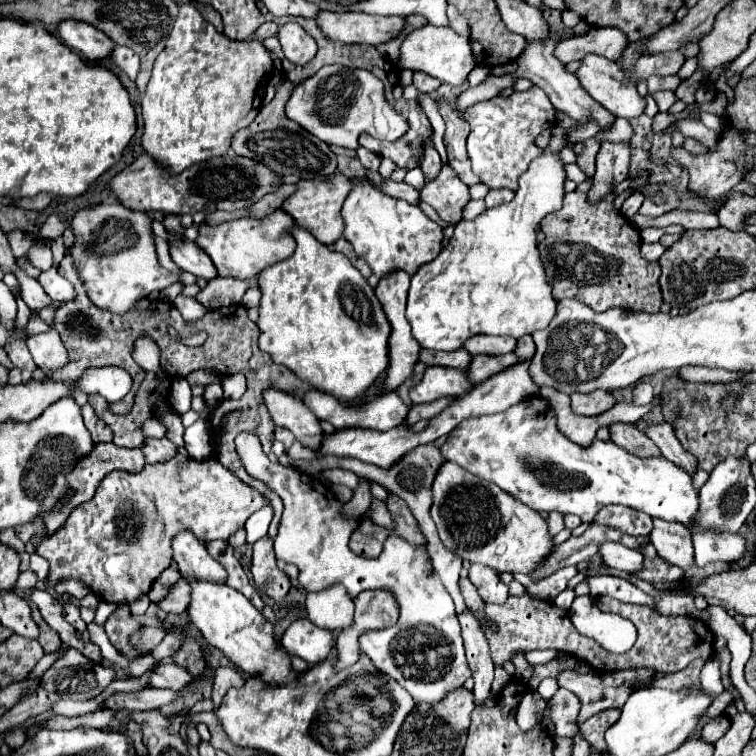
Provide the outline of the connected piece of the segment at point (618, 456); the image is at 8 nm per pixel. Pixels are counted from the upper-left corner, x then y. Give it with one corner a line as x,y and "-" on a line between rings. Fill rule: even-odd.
541,397
525,399
495,415
463,421
449,433
449,441
441,451
447,461
497,483
539,513
573,513
583,523
593,523
601,507
625,505
647,513
651,519
677,521
685,527
695,523
697,489
681,467
663,457
635,457
613,441
595,439
589,447
579,447
557,429
555,411

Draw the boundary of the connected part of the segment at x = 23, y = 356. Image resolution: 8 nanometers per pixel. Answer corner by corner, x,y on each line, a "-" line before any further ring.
11,337
9,343
7,343
3,349
7,351
7,355
9,355
9,359
13,361
13,365
21,369
23,381
31,381
31,379
33,379
33,371
37,369
37,365
35,365
33,359
31,359
31,353
29,353
29,349
27,349
27,345
25,345
25,339

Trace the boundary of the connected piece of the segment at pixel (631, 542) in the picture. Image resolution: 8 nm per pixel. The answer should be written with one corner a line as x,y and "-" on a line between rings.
593,523
581,537
569,537
565,543
557,545
555,551
547,557
545,565
531,573
531,577
535,579
543,579
563,567
569,567
569,565
583,565
587,563
597,547
603,543
603,541
617,541
617,543
623,543
631,549
641,549
649,543
649,537
633,537
613,529
613,527
605,527
605,525
599,525
599,523

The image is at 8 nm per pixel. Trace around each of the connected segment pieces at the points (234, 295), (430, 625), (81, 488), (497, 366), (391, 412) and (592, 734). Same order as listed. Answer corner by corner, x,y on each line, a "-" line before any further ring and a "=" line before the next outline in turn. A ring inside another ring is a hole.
217,277
207,281
207,285
195,295
195,299
205,307
205,309
217,309
223,305
233,305
239,303
247,287
257,285
257,277
241,281
233,277
=
239,433
235,437
235,445
245,471
253,479
263,481
283,501
283,515
279,533
275,537
275,555
277,559
297,565
297,579
301,587
307,591
321,591
341,583
345,585
349,597
357,597
365,589
383,589
397,597
397,605
401,605
399,621
393,627
381,631
381,645
377,645
377,633
373,633
369,643
363,643
363,651
373,661
377,671
393,677
403,689
411,693
417,703
437,703
445,693
461,687
471,677
471,669
465,659
461,627
453,599
443,587
441,579
437,579
427,549
411,545
395,533
395,521
387,509
387,503
377,503
377,499
373,499
369,511
363,517
347,517
343,513
343,503
333,495
329,485
303,471
269,461
257,435
-
365,517
389,531
383,553
375,559
359,557
349,551
347,545
351,533
=
95,443
89,455
77,459
75,471
69,475
69,487
67,487
65,495
61,495
61,499
59,499
59,501
63,503
63,507
55,507
53,511
49,511
49,515
45,515
47,527
49,527
49,529
59,529
59,527
67,521
69,513
71,513
75,507
79,507
81,503
89,501
89,499
95,495
97,485
99,485
111,471
121,469
121,471
137,473
137,471
141,471
143,467
145,467
145,455
143,455
141,449
125,449
125,447
117,447
117,445
113,445
113,443
=
515,353
477,355
477,357
473,357
467,377
469,377
469,381
473,381
477,385
477,383
483,383
485,379
489,379
491,375
497,375
497,371
505,371
505,367
511,367
513,363
519,363
519,357
=
309,391
303,397
303,403
321,419
321,421
329,421
335,429
343,429
343,427
361,427
361,429
379,429
379,431
387,431
393,429
397,425
401,425
407,417
409,407
399,399
397,393
387,393
387,395
379,395
373,401
361,403
361,405
349,405
349,403
341,403
339,399
333,399
331,395
319,393
319,391
=
609,709
609,711
601,711
597,715
593,715
591,719
587,719
581,727
579,727
579,733
581,737
591,745
595,747
599,753
607,753
607,743
603,739
605,731
619,719
621,715
621,709

